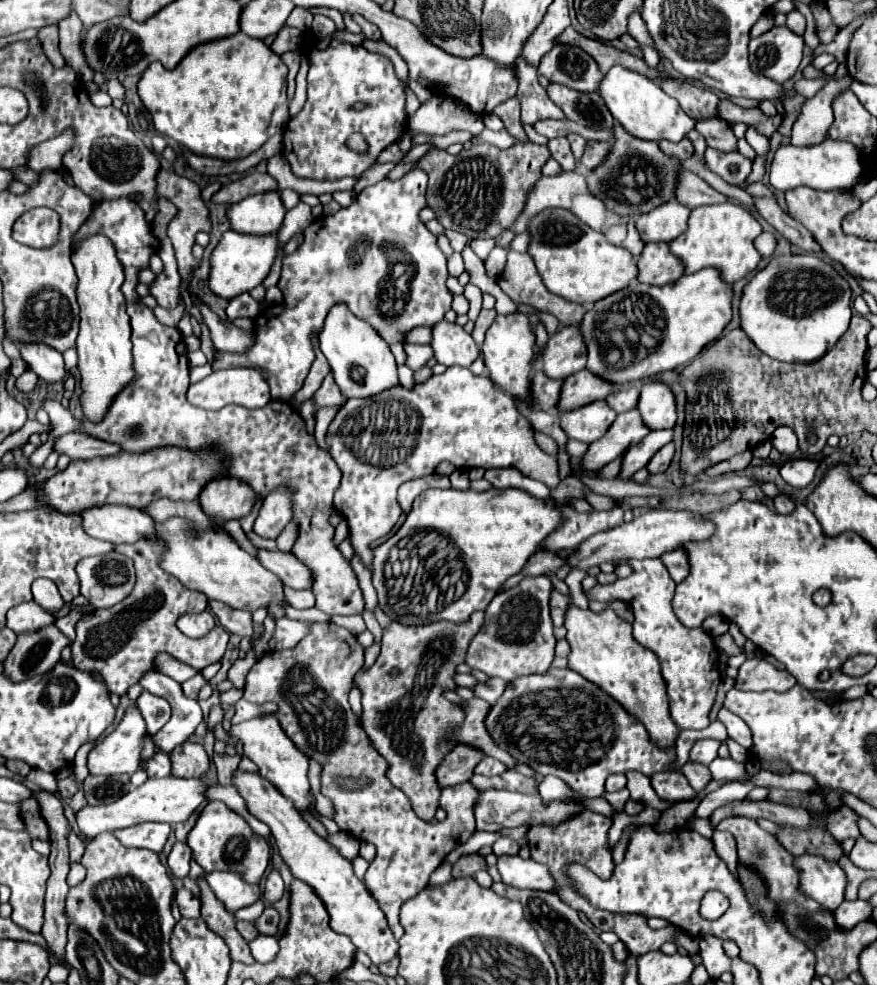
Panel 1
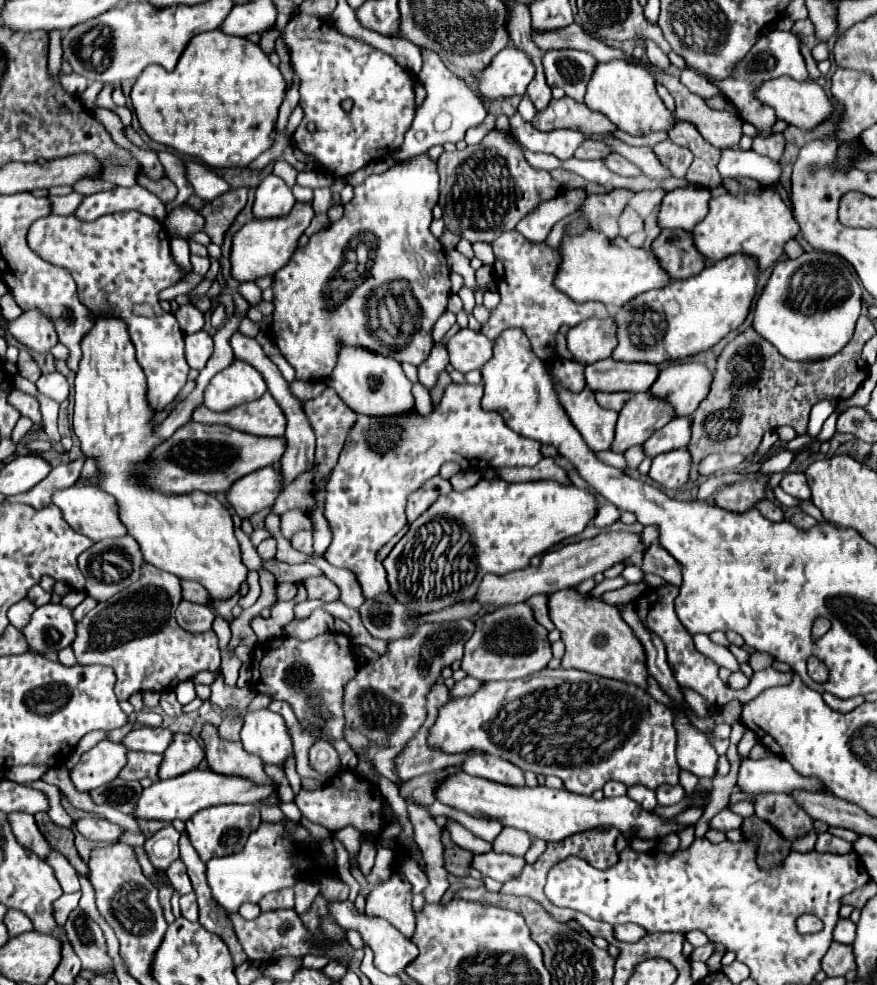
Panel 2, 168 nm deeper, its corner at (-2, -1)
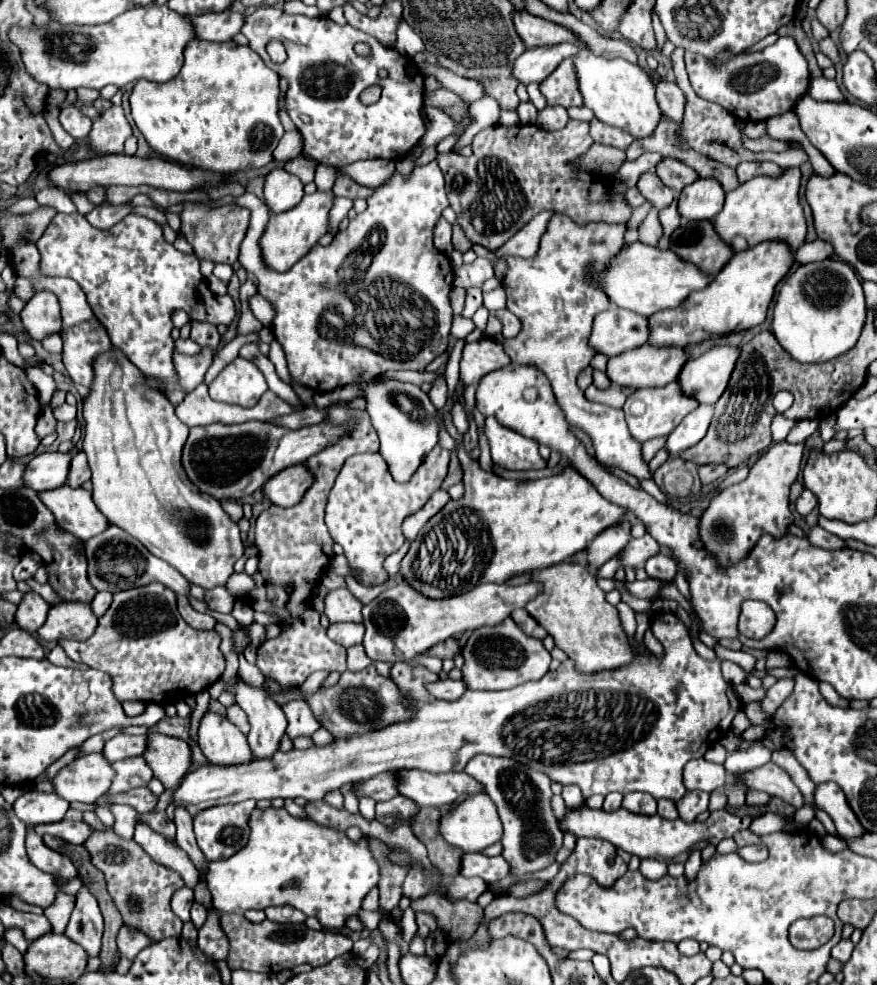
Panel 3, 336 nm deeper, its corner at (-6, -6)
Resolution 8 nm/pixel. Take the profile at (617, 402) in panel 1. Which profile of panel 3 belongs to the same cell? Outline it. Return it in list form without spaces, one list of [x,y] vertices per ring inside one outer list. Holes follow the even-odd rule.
[[[595,385],[587,387],[585,389],[585,397],[589,401],[595,401],[595,403],[605,403],[609,407],[623,407],[625,399],[627,399],[627,393],[621,389],[621,387],[609,387],[609,389],[597,389]]]

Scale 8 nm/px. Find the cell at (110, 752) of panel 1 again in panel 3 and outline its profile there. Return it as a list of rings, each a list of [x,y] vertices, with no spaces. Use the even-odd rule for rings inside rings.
[[[89,753],[63,767],[53,779],[53,787],[55,793],[69,803],[95,803],[109,791],[113,775],[115,769],[103,757],[103,753]]]

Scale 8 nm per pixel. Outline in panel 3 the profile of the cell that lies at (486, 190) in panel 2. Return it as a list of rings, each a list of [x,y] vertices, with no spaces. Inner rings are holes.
[[[569,119],[559,131],[543,131],[535,125],[493,125],[477,133],[471,157],[453,151],[437,155],[437,163],[447,181],[449,205],[467,239],[495,251],[545,209],[563,213],[575,223],[625,223],[631,207],[623,203],[623,197],[611,197],[611,187],[605,181],[569,165],[573,157],[587,153],[591,145],[589,123]],[[607,199],[611,199],[611,203],[605,203]]]

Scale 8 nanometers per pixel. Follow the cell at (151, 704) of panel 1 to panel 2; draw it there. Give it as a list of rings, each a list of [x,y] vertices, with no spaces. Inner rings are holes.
[[[163,692],[159,706],[161,706],[163,712],[169,714],[169,716],[179,716],[179,714],[181,714],[181,704],[177,702],[175,692]]]

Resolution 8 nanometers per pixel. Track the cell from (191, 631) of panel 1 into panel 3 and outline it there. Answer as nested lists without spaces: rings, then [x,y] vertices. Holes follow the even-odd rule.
[[[177,595],[177,603],[179,603],[179,613],[181,613],[181,617],[183,617],[193,629],[215,629],[217,621],[215,621],[211,615],[207,615],[207,613],[195,611],[195,609],[191,607],[191,603],[189,603],[187,597]]]

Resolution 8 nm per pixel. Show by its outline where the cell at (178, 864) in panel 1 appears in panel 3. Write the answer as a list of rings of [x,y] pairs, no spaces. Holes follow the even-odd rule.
[[[187,885],[181,887],[181,889],[177,889],[177,893],[171,899],[171,907],[181,917],[181,921],[187,921],[189,919],[191,903],[193,903],[193,889],[187,887]]]

